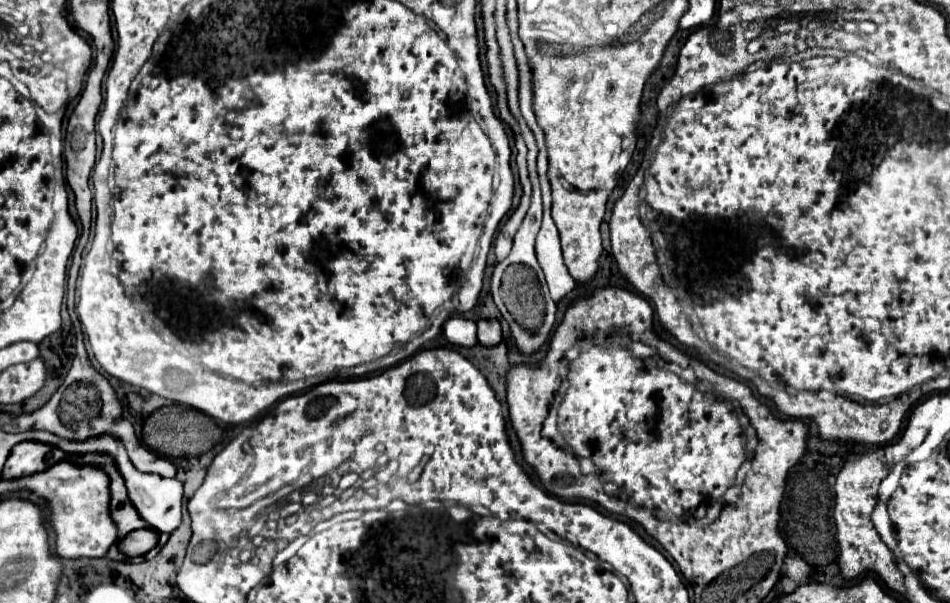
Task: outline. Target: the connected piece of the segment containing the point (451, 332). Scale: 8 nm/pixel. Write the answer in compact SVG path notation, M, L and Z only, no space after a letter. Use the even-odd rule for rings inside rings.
M449 318L445 324L445 336L455 346L471 348L477 344L477 324L463 318Z

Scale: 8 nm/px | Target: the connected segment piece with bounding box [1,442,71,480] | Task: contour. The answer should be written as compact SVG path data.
M21 442L13 448L11 456L5 462L3 480L17 480L17 478L25 478L31 474L39 474L43 470L47 470L49 466L69 460L69 454L63 454L47 444L39 444L39 442Z

